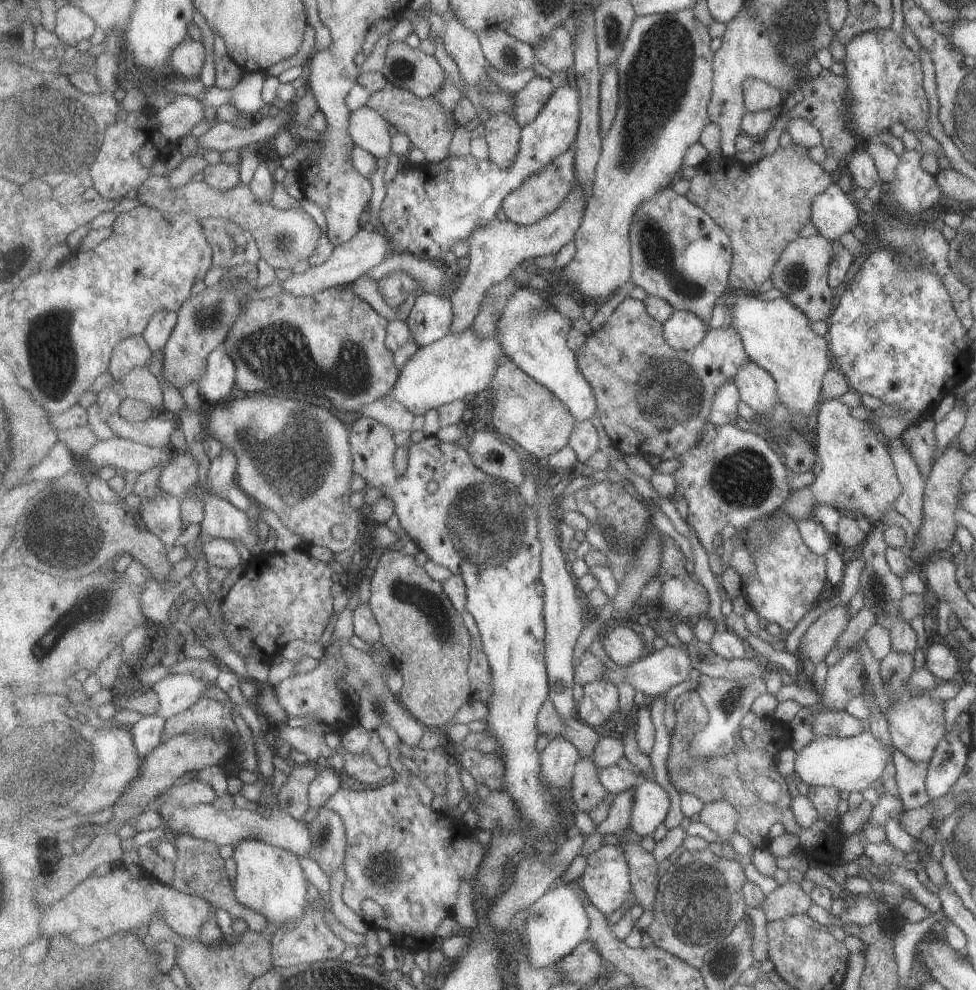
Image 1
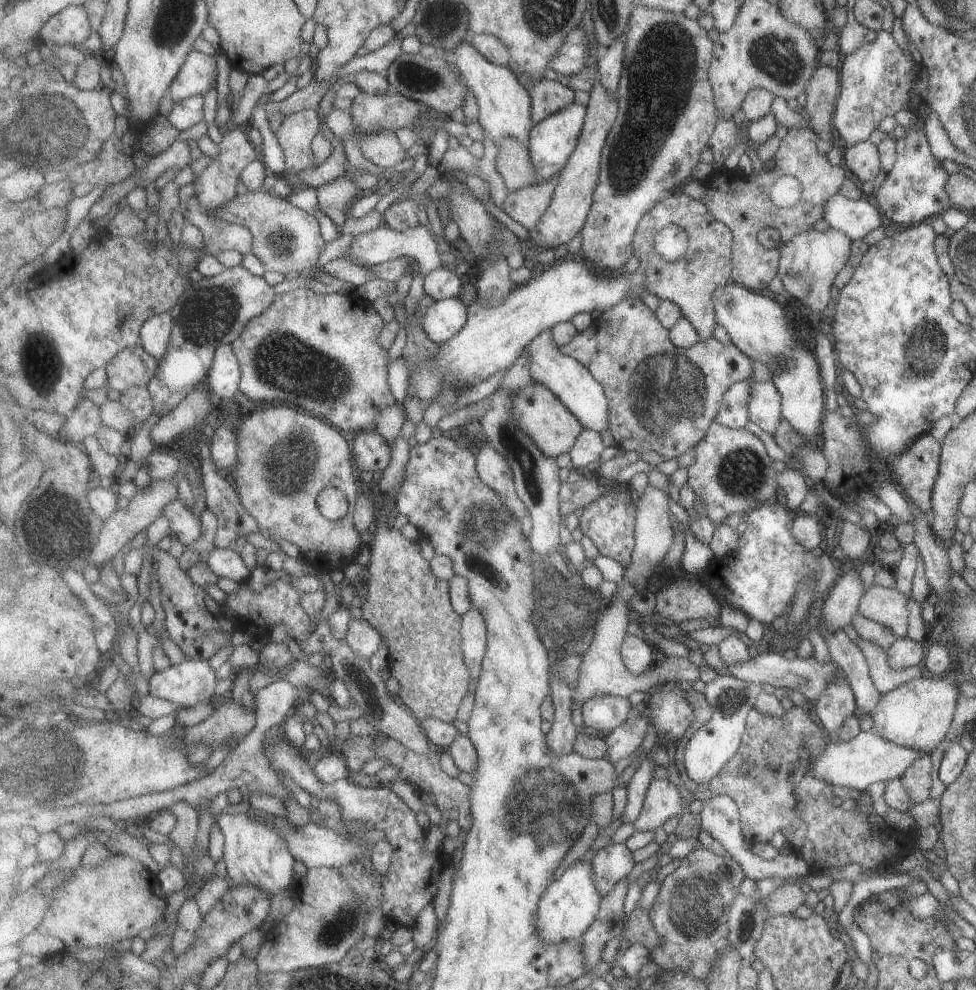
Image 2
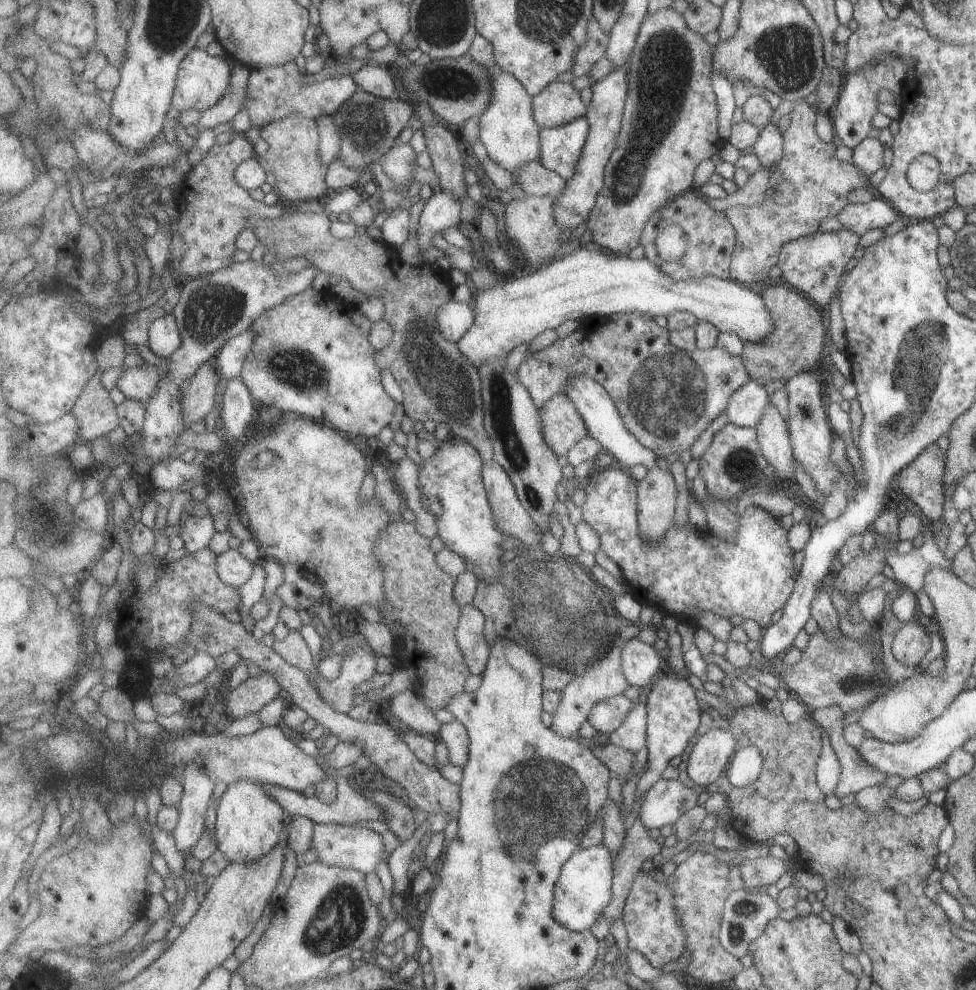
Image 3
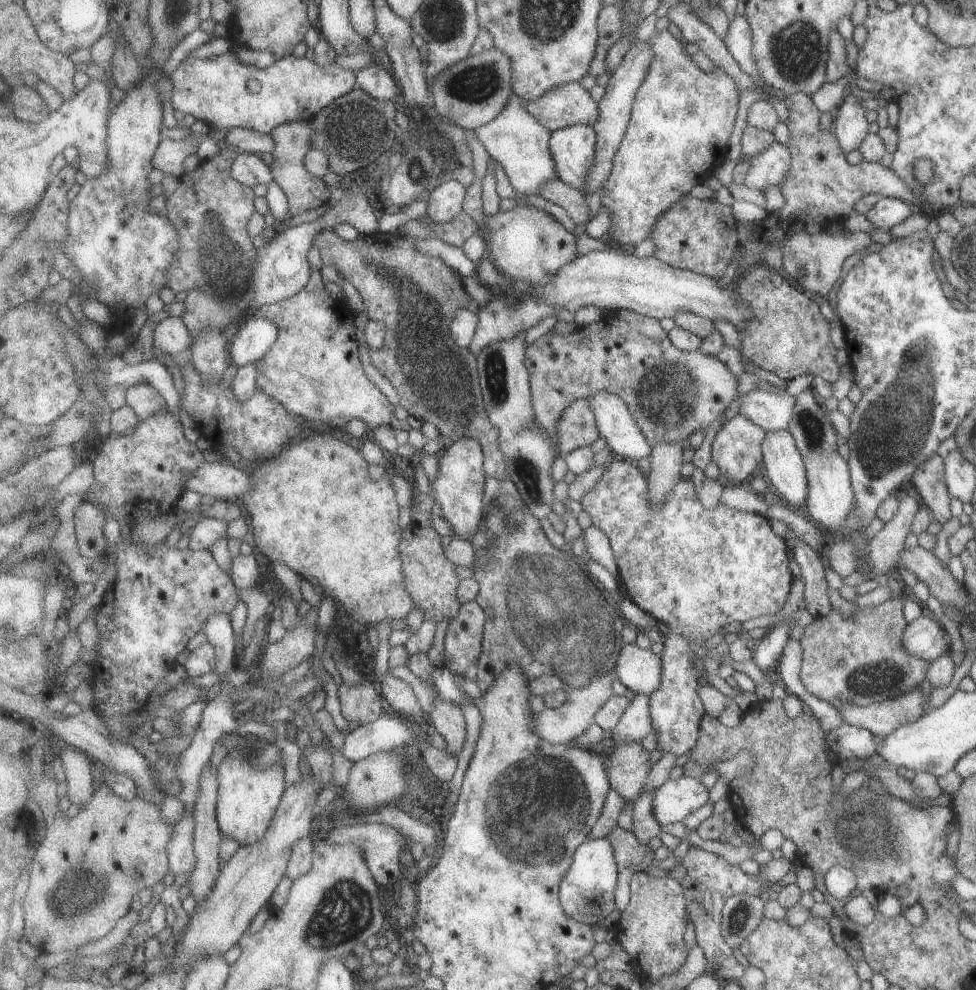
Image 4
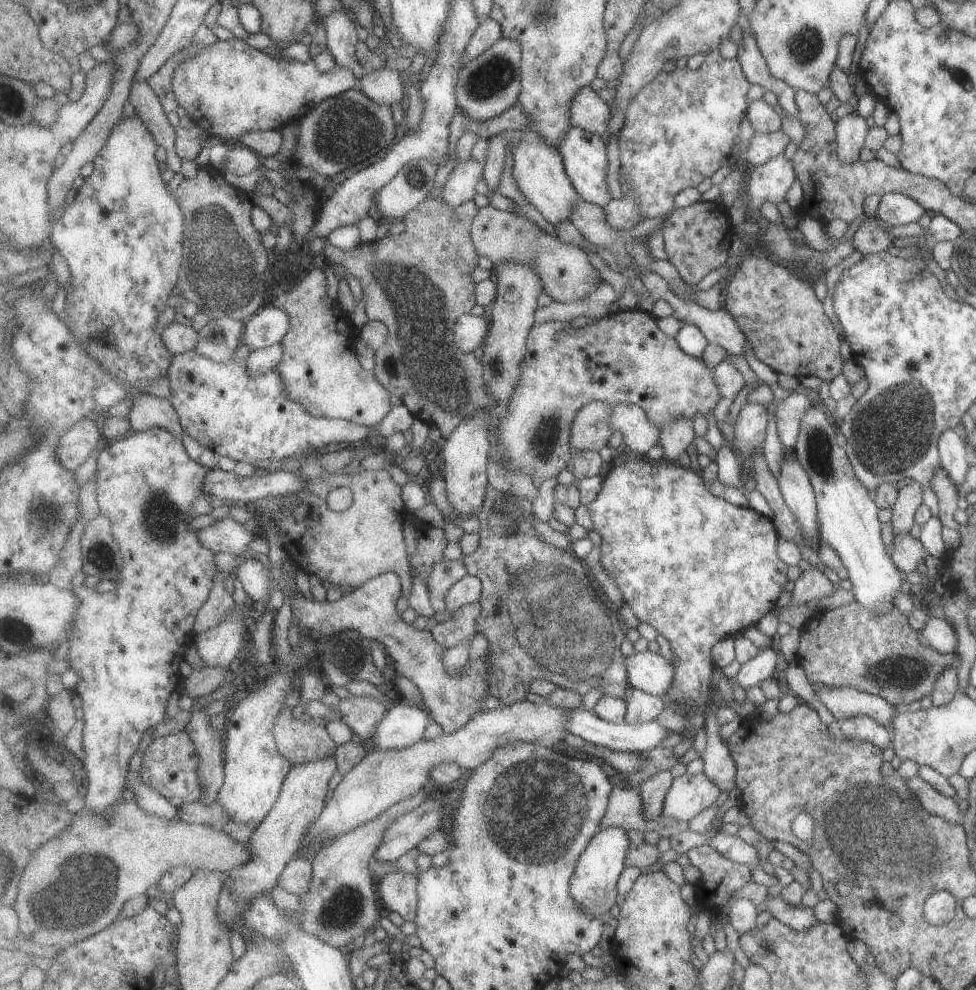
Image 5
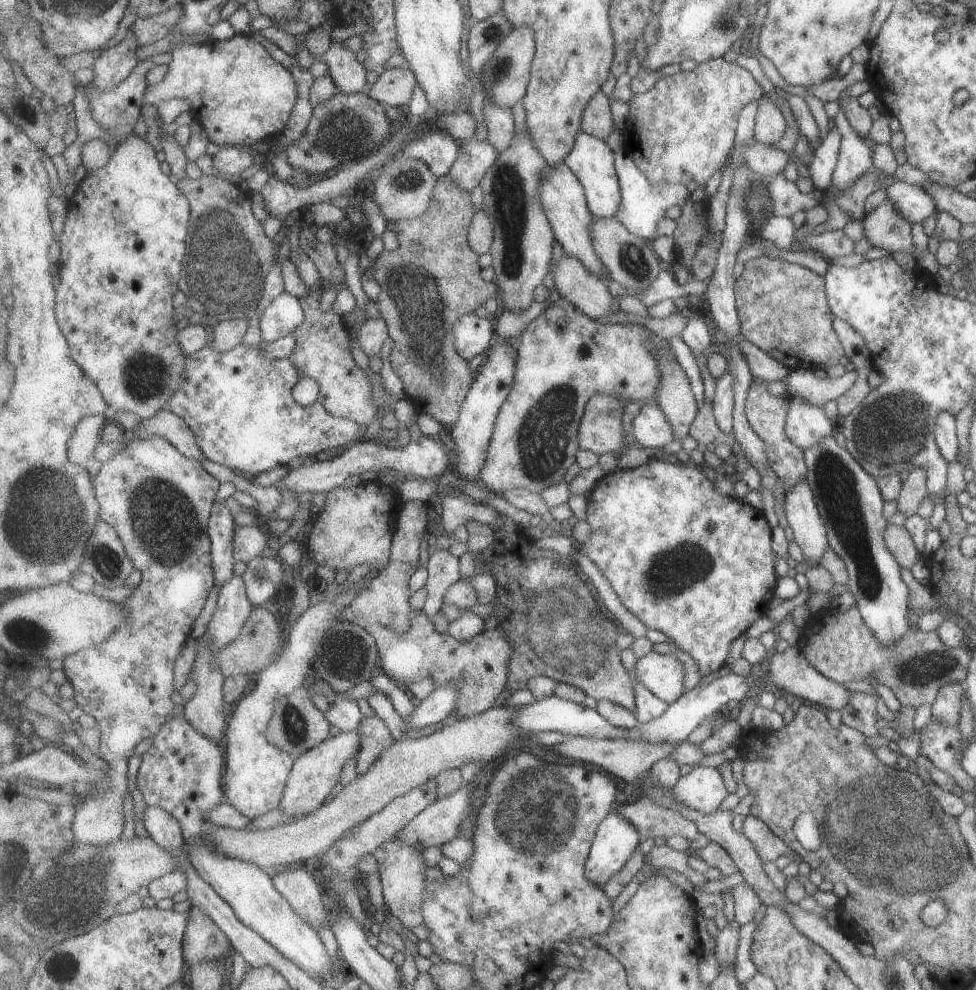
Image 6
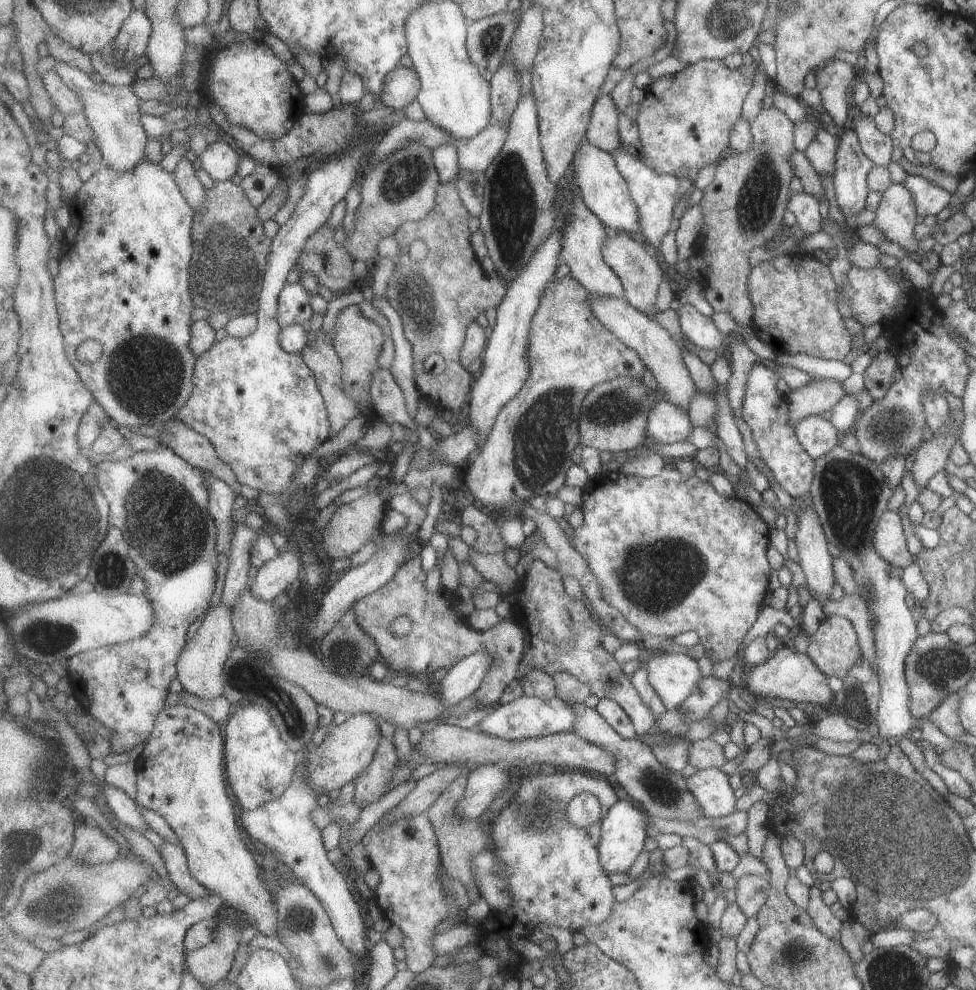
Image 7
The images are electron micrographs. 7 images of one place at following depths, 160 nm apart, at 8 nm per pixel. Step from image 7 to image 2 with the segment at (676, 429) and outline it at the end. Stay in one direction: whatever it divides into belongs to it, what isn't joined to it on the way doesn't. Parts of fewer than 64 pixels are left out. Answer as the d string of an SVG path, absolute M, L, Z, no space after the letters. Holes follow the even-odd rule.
M551 329L541 333L524 348L524 354L530 359L529 370L533 382L543 383L552 390L567 408L580 420L585 429L601 432L609 426L609 401L604 386L592 375L592 372L581 361L567 356L557 346Z

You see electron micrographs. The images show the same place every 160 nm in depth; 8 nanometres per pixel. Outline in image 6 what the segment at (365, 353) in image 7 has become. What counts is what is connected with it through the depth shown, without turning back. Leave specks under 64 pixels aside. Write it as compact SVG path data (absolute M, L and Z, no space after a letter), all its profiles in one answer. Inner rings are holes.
M373 315L355 333L351 332L351 343L357 343L370 357L379 355L383 344L389 340L388 324L381 316Z

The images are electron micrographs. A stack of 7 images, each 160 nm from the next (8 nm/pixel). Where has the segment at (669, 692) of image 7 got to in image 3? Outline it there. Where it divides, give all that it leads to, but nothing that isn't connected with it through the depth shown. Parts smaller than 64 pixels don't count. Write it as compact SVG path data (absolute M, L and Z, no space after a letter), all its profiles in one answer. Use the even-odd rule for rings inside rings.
M638 636L626 641L622 650L622 671L625 678L638 687L649 684L661 668L661 657L665 654L653 645L643 642Z

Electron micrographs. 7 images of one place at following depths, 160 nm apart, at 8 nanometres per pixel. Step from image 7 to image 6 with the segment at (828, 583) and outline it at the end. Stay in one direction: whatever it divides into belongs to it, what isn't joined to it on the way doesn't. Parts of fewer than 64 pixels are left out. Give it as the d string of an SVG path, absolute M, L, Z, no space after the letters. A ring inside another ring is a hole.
M801 480L801 484L797 484L795 488L791 488L785 496L787 500L785 507L786 518L790 528L793 530L793 539L802 550L806 561L811 560L819 564L825 552L830 548L830 545L827 528L825 522L823 522L823 518L821 518L815 494L806 480Z

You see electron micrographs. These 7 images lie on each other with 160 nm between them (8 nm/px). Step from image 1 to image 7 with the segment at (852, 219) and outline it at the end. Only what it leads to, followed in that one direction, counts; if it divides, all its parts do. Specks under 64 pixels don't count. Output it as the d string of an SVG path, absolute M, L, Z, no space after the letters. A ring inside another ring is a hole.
M907 175L901 184L913 194L917 215L922 217L936 216L951 200L952 194L930 184L927 178L921 176Z

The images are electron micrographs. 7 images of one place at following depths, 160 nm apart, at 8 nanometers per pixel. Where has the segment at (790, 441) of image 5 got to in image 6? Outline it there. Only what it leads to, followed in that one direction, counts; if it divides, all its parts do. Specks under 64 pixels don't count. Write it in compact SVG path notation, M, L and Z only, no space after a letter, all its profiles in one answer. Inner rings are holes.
M790 398L785 432L796 446L809 450L817 442L823 442L827 436L833 435L834 429L835 423L827 418L823 407L805 404L801 398Z

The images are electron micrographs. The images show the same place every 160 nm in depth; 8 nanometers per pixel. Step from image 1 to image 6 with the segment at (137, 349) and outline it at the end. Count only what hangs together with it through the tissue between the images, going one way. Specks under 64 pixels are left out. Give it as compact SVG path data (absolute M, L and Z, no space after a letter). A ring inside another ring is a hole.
M171 410L159 411L151 419L141 419L134 432L135 437L139 439L162 436L173 444L183 456L201 462L205 459L191 427L181 416Z

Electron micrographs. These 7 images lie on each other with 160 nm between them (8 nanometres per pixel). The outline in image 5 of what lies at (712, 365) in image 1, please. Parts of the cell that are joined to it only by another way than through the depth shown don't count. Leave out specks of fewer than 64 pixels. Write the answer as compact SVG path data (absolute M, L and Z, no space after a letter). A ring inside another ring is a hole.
M641 309L618 310L582 328L573 328L569 321L549 321L535 324L530 332L527 356L522 364L522 375L516 391L510 398L498 426L498 445L506 454L504 467L527 473L537 485L543 484L568 468L572 455L571 428L577 411L593 401L616 405L636 404L645 409L651 424L661 430L681 417L693 420L715 411L721 392L715 384L714 368L691 356L677 346L677 340L657 326L657 318Z

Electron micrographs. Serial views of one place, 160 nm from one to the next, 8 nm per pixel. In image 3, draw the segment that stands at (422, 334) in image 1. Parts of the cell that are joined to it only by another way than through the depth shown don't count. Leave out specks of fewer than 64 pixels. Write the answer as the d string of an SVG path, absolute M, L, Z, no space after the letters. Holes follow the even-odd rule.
M450 300L439 310L438 328L451 342L458 343L473 326L475 311L470 302Z

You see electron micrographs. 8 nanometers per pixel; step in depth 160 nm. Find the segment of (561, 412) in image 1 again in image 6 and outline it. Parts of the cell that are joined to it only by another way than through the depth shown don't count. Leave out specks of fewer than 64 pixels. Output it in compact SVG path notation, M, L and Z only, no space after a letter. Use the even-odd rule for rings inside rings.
M615 395L592 396L580 424L580 448L600 455L622 453L629 444L621 430L621 414L627 402Z

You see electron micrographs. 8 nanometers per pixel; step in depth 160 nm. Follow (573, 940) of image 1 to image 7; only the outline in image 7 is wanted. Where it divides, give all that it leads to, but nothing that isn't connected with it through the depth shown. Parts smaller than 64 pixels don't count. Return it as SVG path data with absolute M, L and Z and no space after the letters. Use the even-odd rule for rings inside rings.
M619 800L602 818L600 860L608 875L628 872L635 864L649 836L648 822L649 816L629 800Z

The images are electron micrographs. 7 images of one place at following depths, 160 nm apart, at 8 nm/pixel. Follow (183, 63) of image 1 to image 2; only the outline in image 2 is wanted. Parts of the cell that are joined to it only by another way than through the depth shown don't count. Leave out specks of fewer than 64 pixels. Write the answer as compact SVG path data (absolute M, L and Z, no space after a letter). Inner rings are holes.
M193 49L180 68L180 74L167 92L174 103L191 99L195 95L206 95L215 87L217 58Z

